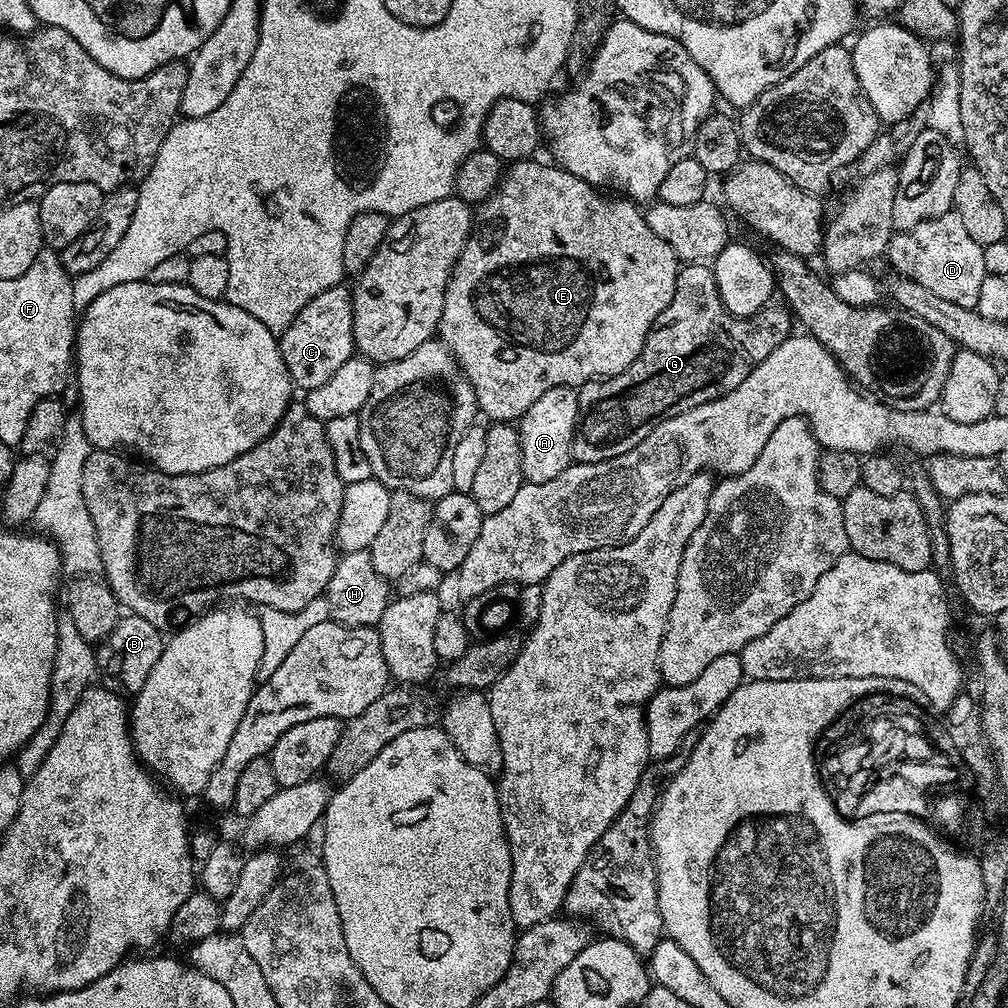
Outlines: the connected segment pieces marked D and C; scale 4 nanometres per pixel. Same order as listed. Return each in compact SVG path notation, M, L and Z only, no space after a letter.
M953 210L938 218L918 222L918 226L905 232L893 231L886 260L892 263L895 273L918 282L918 286L926 286L930 294L938 294L938 298L946 298L946 302L954 302L958 306L976 309L985 276L983 253L984 245L970 238L962 218L958 218Z
M344 286L322 290L318 298L310 298L310 302L302 306L294 322L279 333L278 339L282 362L286 362L293 385L300 390L322 386L322 382L327 382L342 367L342 362L354 354L351 291Z

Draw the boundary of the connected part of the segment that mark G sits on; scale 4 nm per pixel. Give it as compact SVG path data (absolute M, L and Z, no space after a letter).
M704 262L685 263L676 279L674 298L670 298L670 306L666 306L666 310L662 310L662 314L656 319L652 329L648 331L648 337L638 354L638 358L634 358L634 362L630 362L630 366L626 366L626 370L622 370L622 374L605 376L599 380L590 380L586 384L579 385L580 418L576 422L576 433L572 439L573 461L578 464L593 464L594 462L609 460L618 454L626 454L626 450L634 450L634 446L638 446L638 442L642 442L646 438L646 434L650 434L650 430L654 430L654 426L658 426L664 420L674 418L686 410L694 410L694 406L702 406L706 402L717 400L719 396L725 396L727 392L737 388L746 378L746 374L750 374L750 370L754 370L754 366L758 366L758 362L762 362L762 358L766 358L766 354L770 354L775 350L787 336L793 335L794 328L792 328L792 324L794 325L794 317L791 311L782 306L779 306L780 308L771 307L765 306L753 316L732 316L726 310L726 306L718 294L715 271Z

